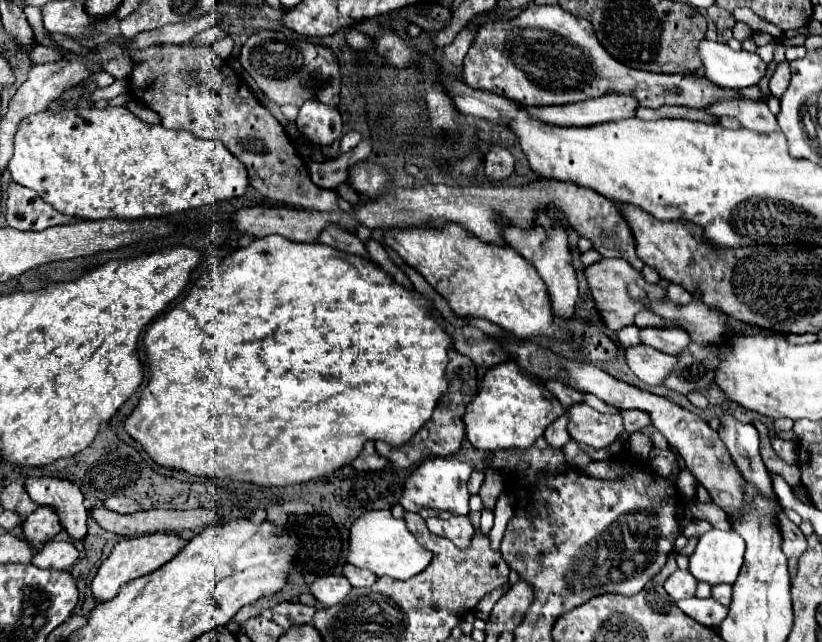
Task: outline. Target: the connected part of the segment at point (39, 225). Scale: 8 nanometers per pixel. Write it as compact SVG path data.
M14 182L8 188L6 208L8 208L6 210L6 222L8 222L8 226L10 228L18 228L18 230L46 230L48 226L56 226L56 224L48 224L48 222L62 222L62 224L66 224L66 222L74 220L74 218L70 218L70 216L54 210L48 202L44 202L40 196L36 196L34 190L24 188L20 184L14 184Z

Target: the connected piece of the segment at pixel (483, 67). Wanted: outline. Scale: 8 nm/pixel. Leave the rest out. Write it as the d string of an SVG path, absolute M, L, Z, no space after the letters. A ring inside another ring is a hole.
M558 4L554 6L528 6L520 16L504 22L488 22L480 26L478 38L474 38L472 48L468 50L464 58L464 84L476 90L488 90L494 94L502 94L506 98L512 98L524 106L550 106L550 104L572 104L582 102L588 98L598 98L610 92L620 94L632 94L640 106L648 108L660 108L660 106L690 106L690 108L708 108L710 104L716 104L724 98L748 98L746 94L752 92L758 98L752 100L768 100L772 94L764 94L758 86L748 86L744 90L724 90L720 86L714 86L712 92L708 84L708 78L696 76L696 74L652 74L644 70L628 68L620 62L616 62L598 42L594 28L584 18L576 18L562 10ZM702 88L710 92L710 96L702 98Z

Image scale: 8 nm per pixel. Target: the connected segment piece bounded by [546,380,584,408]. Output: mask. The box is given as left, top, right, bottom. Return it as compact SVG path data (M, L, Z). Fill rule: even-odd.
M548 380L546 382L546 386L550 388L550 392L562 402L562 406L564 408L570 408L572 404L576 404L576 402L584 402L584 394L580 394L580 392L576 392L576 390L572 390L572 388L568 388L568 386L564 386L562 382L554 382L554 380Z

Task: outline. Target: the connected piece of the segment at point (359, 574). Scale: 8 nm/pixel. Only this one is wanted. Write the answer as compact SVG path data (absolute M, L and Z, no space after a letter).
M346 564L344 566L344 576L348 578L348 582L352 586L372 586L376 582L376 574L370 572L370 570L362 570L362 568L356 568L352 564Z

